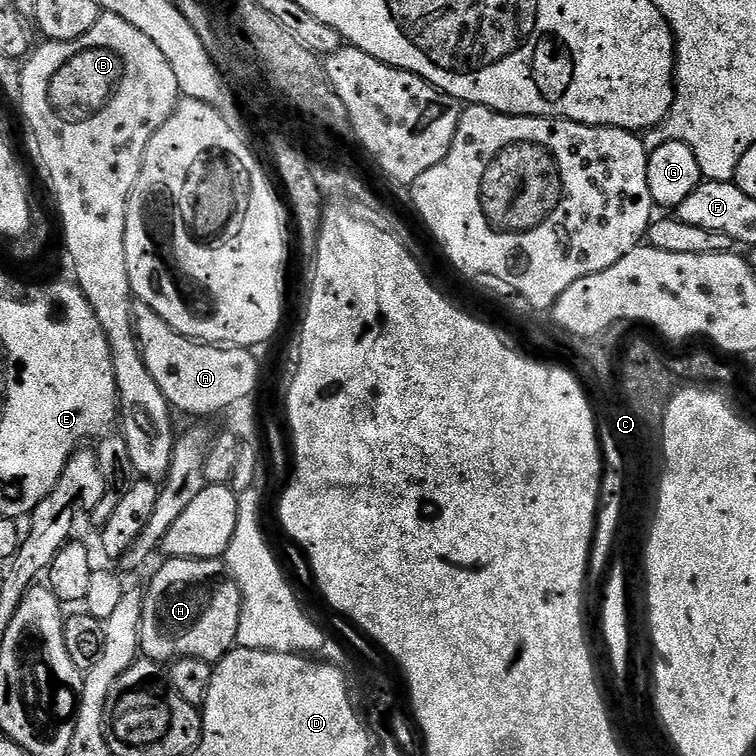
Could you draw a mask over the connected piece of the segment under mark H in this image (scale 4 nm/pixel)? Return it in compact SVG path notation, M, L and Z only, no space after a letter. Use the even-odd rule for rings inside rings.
M190 558L165 559L164 565L152 576L148 592L143 593L144 609L140 627L140 650L147 659L157 662L175 662L182 658L209 662L221 660L237 647L236 635L242 614L242 598L236 579L228 572L223 559L191 560Z

